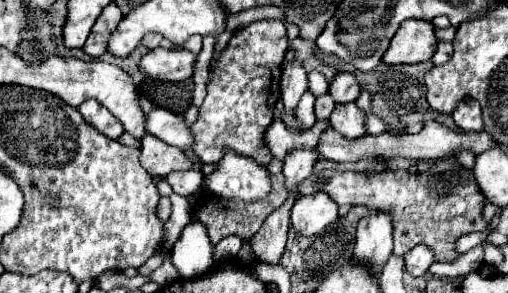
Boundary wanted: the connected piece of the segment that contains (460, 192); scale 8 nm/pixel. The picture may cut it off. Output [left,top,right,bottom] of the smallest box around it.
[307,157,491,263]

